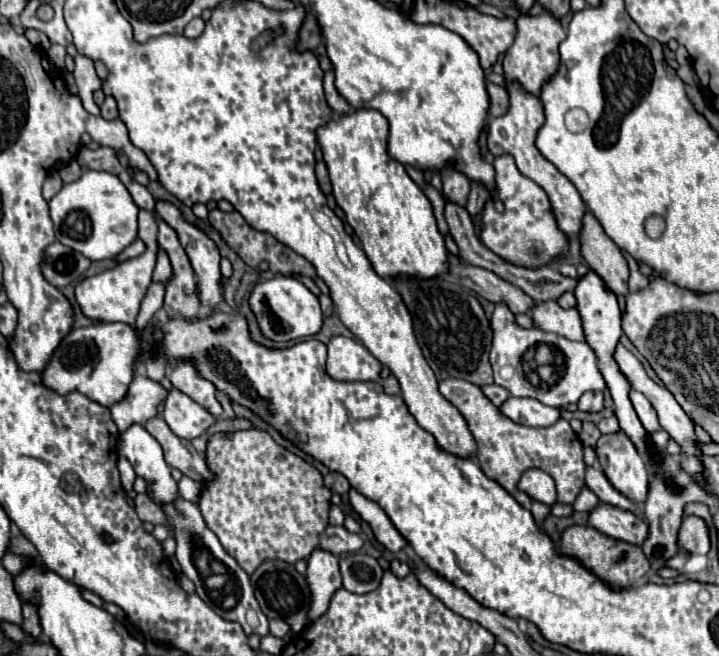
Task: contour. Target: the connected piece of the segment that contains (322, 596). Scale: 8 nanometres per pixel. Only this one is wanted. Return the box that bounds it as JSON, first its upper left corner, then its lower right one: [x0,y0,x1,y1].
[306,550,342,620]

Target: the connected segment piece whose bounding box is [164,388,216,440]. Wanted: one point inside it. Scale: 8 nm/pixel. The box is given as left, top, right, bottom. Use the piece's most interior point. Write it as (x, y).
(187, 420)

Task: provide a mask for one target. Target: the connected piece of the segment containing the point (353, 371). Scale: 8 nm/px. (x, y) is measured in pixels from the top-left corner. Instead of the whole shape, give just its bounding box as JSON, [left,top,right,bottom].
[326,336,382,382]

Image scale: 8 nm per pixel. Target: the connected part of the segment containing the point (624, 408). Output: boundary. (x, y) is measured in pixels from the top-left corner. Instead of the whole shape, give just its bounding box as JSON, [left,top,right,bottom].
[576,270,660,460]

